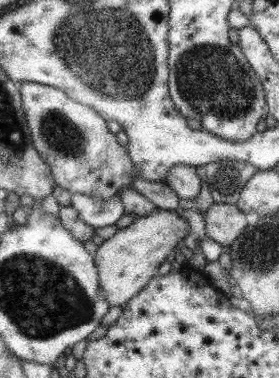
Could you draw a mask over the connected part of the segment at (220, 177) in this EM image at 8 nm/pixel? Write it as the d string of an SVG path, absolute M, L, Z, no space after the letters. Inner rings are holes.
M239 160L206 164L207 184L215 203L236 205L246 182L258 171L256 166Z

